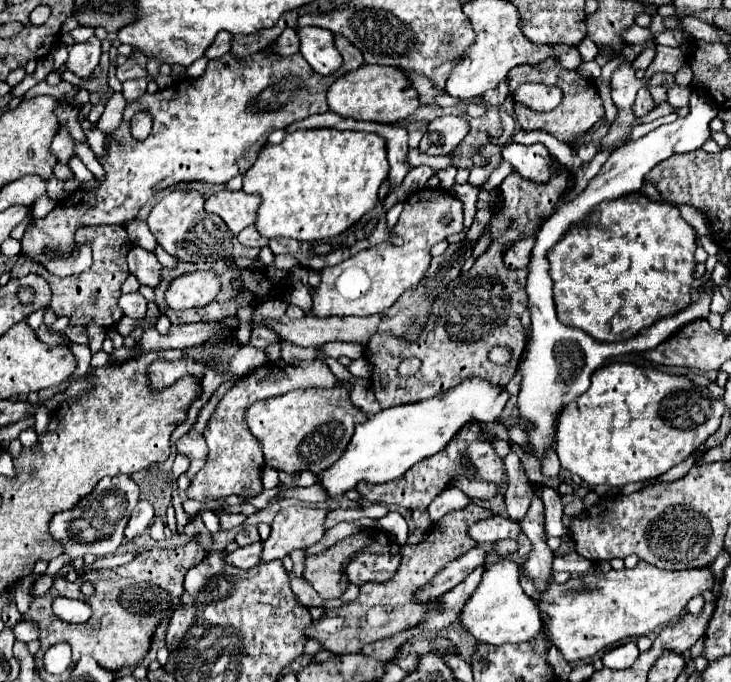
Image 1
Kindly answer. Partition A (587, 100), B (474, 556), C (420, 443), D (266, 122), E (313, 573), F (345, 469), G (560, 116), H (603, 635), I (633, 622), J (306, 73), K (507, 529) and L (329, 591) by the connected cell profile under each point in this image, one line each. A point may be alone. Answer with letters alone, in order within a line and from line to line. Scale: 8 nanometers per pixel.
A G
B
C F
D J
E L
H I
K

